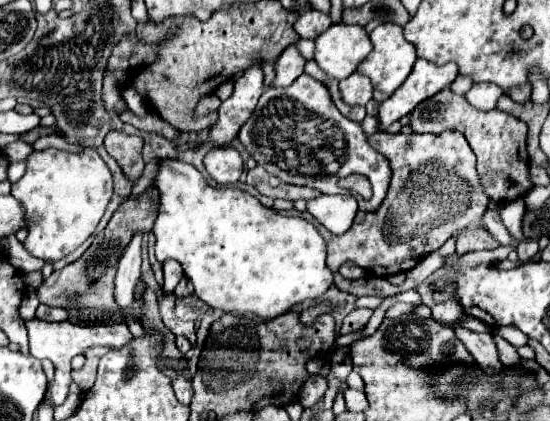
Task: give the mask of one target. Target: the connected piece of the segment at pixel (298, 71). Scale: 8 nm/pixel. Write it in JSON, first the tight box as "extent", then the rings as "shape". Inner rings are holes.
{"extent":[273,46,305,88],"shape":[[[289,46],[279,56],[279,60],[275,60],[273,86],[277,86],[277,88],[289,86],[293,80],[297,80],[303,74],[303,66],[305,66],[305,58],[301,56],[301,52],[295,46]]]}

